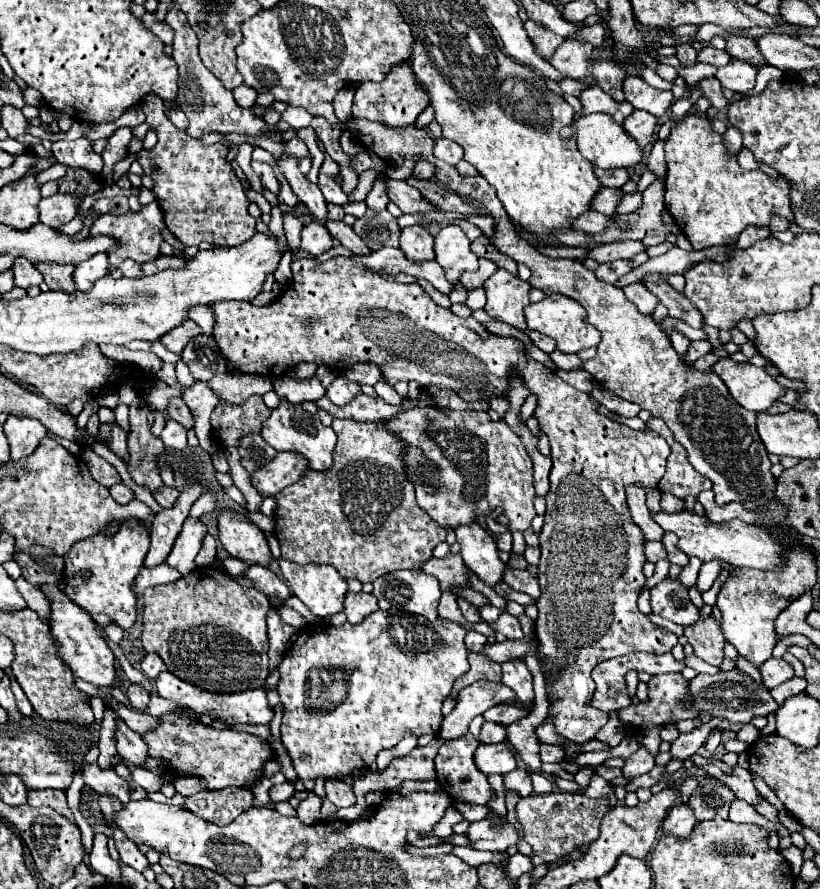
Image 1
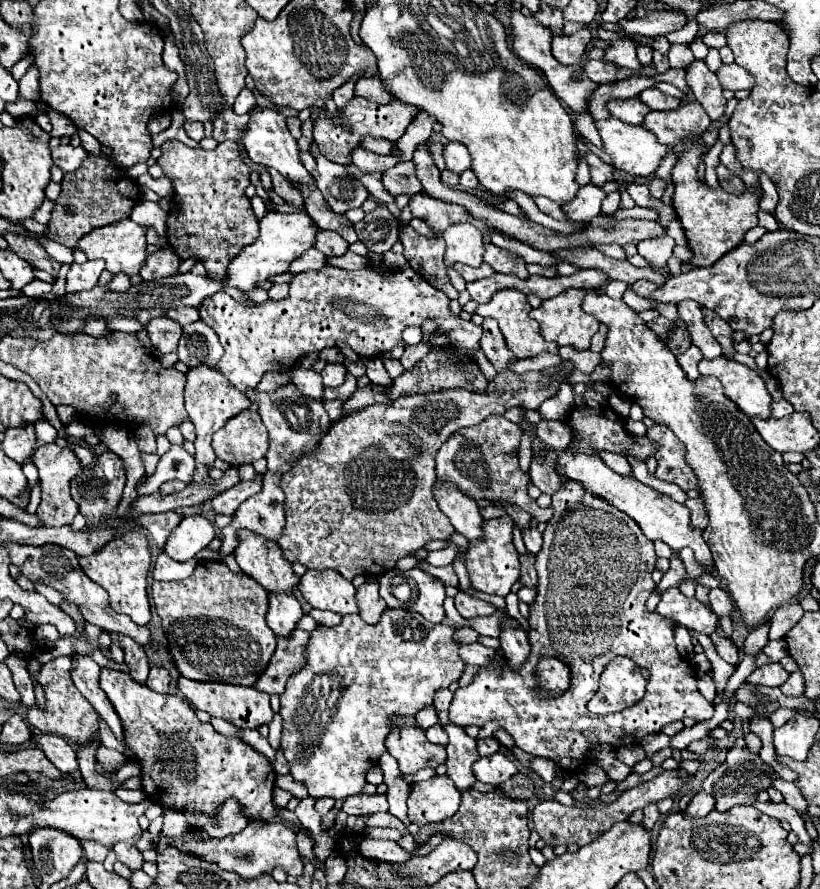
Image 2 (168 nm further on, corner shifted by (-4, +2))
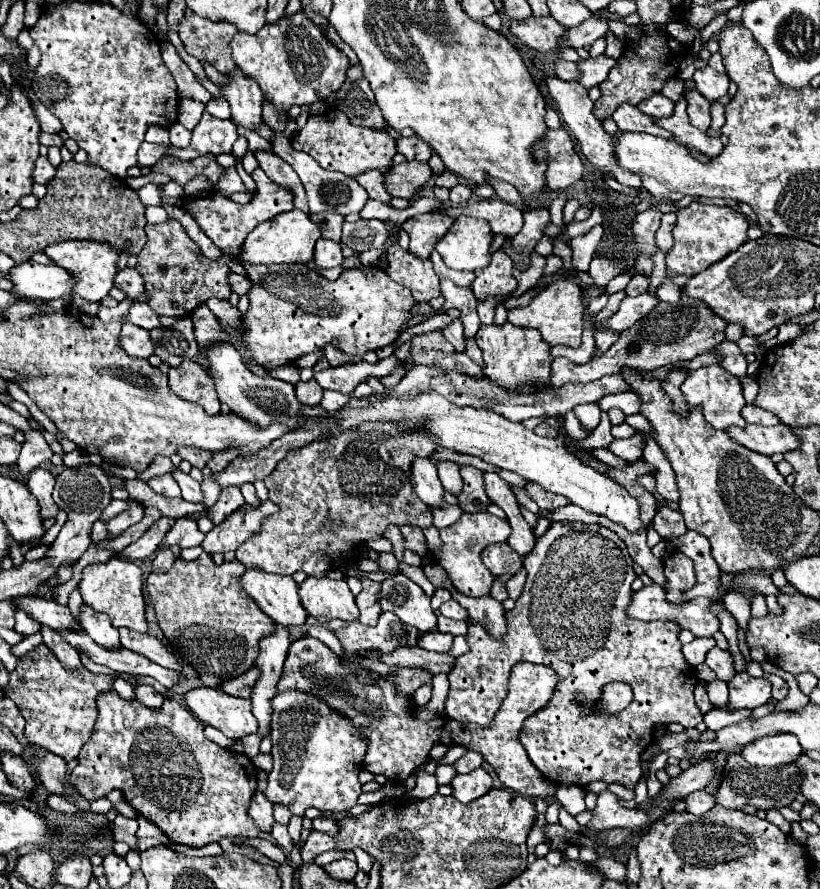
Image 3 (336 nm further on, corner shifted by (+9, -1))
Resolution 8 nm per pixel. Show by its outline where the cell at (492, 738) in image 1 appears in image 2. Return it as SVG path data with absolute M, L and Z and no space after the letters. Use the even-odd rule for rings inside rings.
M486 737L486 739L478 739L478 753L484 755L492 755L496 751L502 751L502 745L496 737Z

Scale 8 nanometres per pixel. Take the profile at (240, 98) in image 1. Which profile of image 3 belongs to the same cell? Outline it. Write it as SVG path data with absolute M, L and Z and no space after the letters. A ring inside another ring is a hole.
M213 98L207 102L207 112L217 118L229 118L229 104L225 98Z

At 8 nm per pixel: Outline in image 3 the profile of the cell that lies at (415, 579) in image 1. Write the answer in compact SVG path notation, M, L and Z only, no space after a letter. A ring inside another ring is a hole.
M403 574L383 582L381 608L395 612L405 624L415 626L421 634L437 628L437 616L431 610L427 594Z

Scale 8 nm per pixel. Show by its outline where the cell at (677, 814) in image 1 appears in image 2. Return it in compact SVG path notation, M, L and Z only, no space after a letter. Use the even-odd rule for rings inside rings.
M700 791L700 793L696 793L692 797L688 807L684 809L684 815L686 817L706 817L712 809L714 809L714 797L710 797L708 793Z

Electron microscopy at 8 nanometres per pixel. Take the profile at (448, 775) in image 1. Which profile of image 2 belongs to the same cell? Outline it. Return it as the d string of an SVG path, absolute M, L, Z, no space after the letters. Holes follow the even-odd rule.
M446 725L444 731L448 733L448 759L446 759L446 775L454 781L458 791L468 791L474 783L474 771L472 763L480 757L476 749L476 739L466 735L466 731L458 725Z

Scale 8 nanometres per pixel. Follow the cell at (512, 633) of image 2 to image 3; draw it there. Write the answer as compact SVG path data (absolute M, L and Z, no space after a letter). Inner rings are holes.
M453 590L453 598L469 612L469 618L483 624L493 638L501 638L505 634L505 610L501 602L493 600L491 596L465 596L459 590Z

